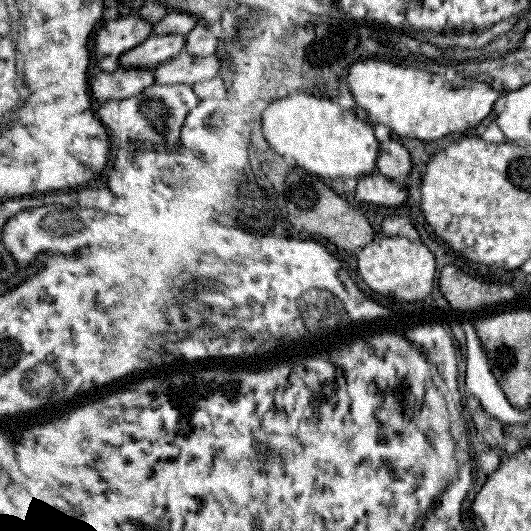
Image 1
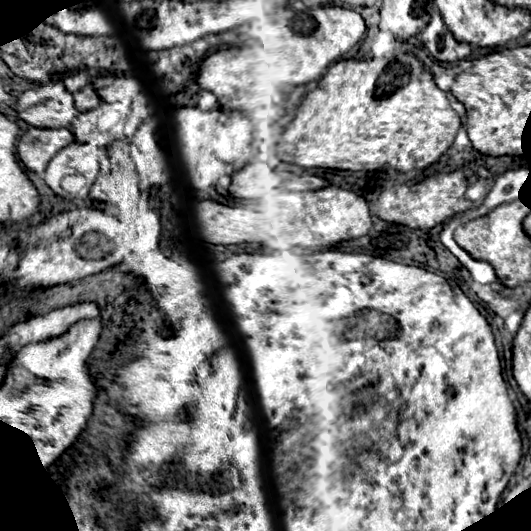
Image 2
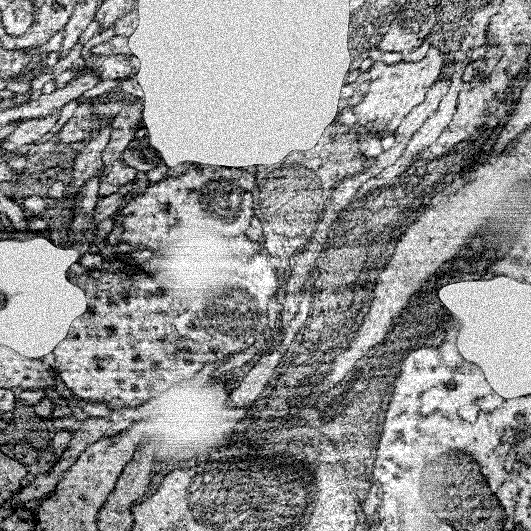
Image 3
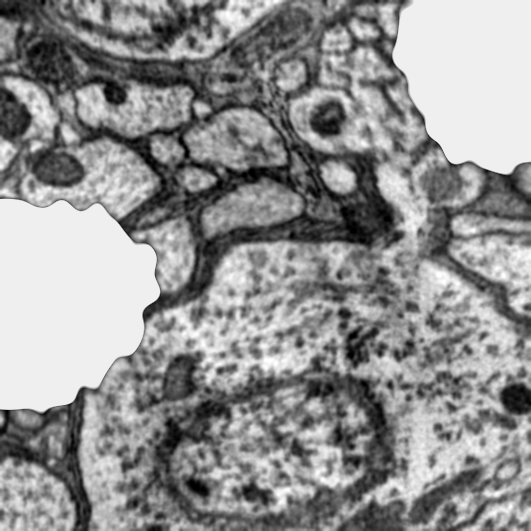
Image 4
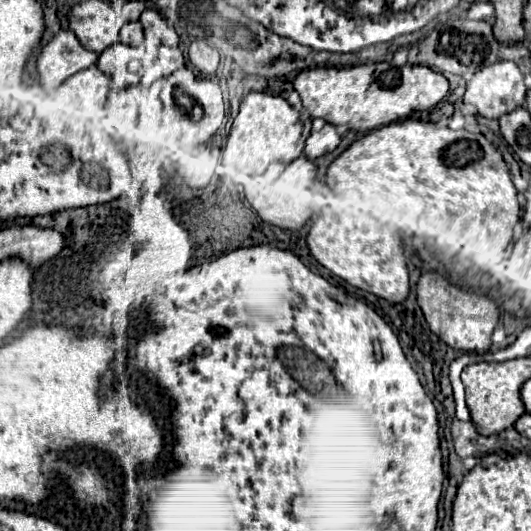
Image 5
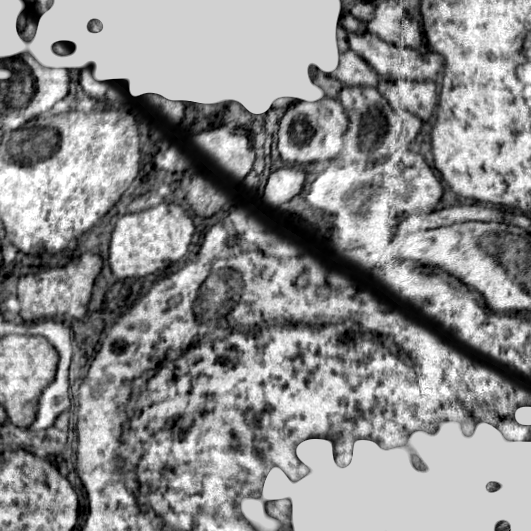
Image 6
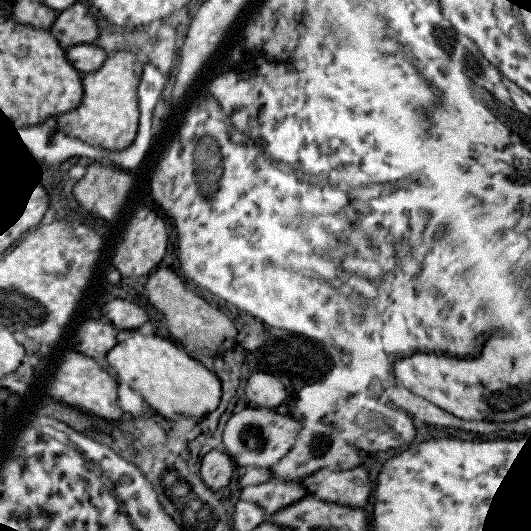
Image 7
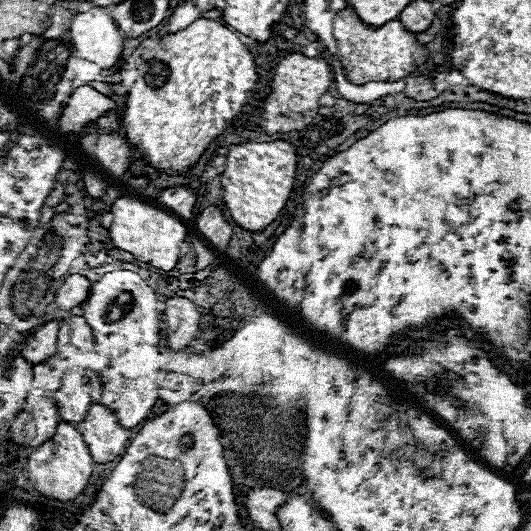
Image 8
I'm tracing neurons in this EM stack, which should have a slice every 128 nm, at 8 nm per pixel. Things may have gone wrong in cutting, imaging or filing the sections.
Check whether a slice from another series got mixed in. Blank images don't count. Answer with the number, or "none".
3

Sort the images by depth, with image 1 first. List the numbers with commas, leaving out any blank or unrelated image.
1, 6, 7, 4, 2, 5, 8

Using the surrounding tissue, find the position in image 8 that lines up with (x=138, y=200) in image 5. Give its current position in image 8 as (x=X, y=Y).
(x=207, y=387)

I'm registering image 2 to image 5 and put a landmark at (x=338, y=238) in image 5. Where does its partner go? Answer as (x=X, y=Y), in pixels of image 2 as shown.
(x=294, y=219)

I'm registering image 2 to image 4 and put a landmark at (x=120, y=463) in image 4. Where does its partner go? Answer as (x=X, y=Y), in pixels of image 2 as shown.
(x=455, y=357)

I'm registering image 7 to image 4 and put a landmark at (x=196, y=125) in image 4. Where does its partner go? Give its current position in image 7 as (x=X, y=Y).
(x=126, y=377)

